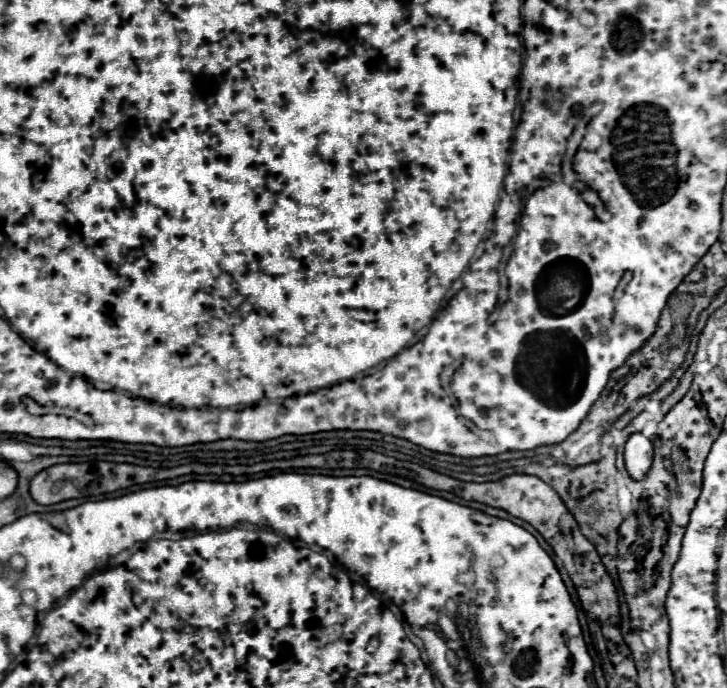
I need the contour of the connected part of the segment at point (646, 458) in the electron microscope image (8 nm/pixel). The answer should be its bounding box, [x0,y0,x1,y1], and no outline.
[625,433,653,481]

